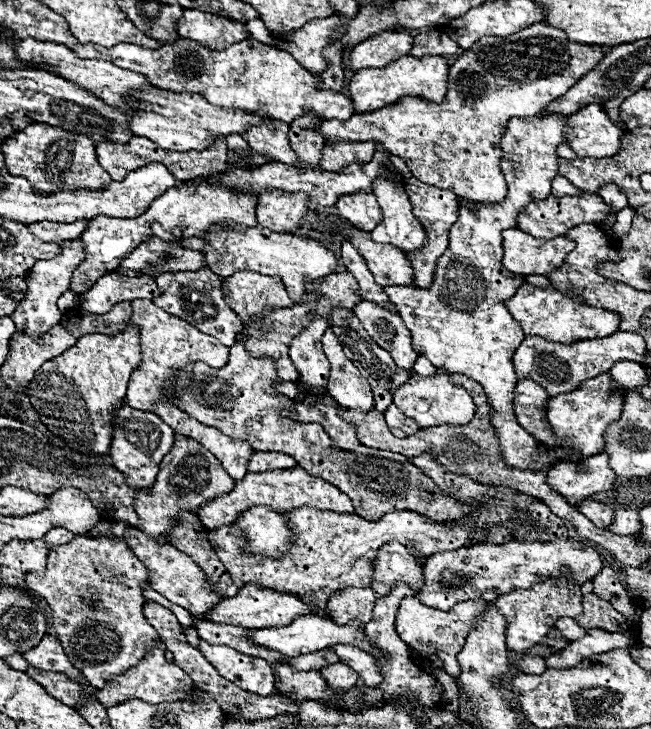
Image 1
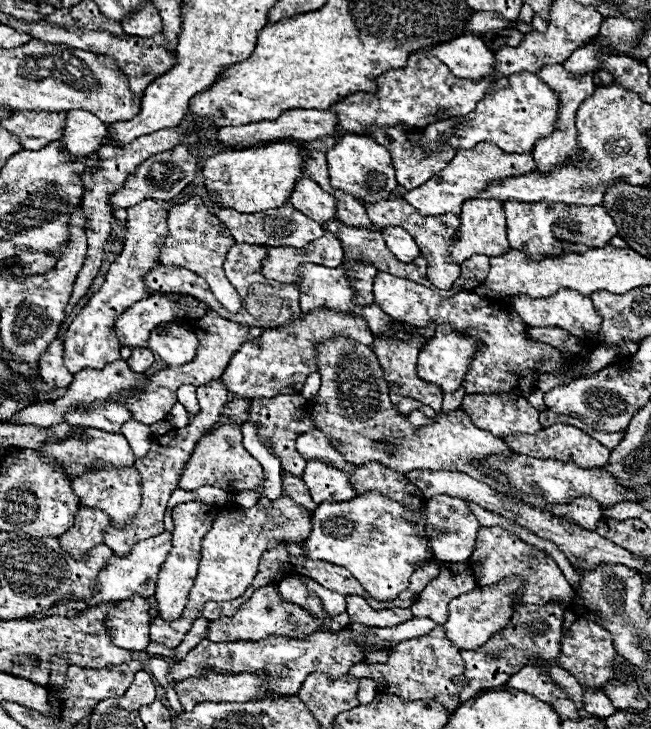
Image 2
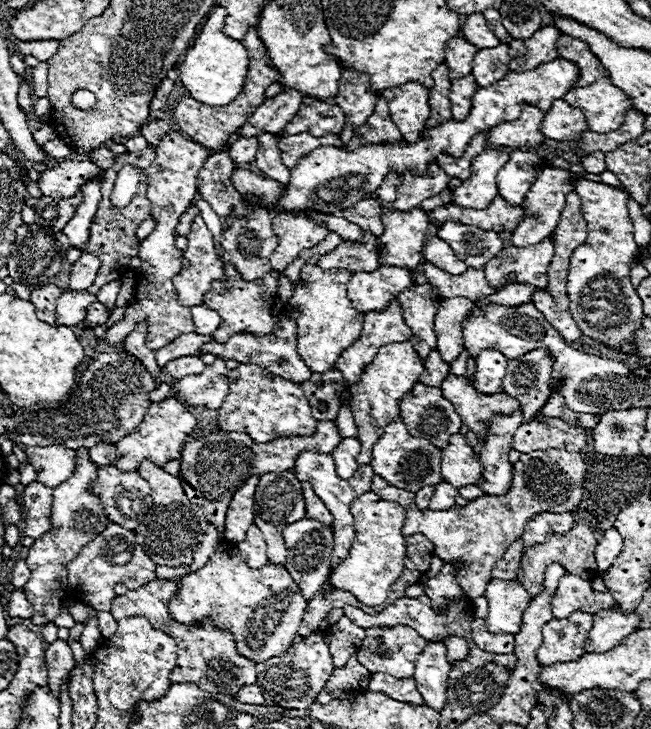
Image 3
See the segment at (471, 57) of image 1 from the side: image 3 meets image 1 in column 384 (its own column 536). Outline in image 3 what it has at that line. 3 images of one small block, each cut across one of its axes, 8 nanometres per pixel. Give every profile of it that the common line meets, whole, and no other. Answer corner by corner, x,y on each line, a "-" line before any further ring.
526,104
526,108
520,110
518,120
512,120
510,124
498,124
498,128
492,128
488,132
488,142
510,148
538,148
546,140
546,136
540,132
542,118
542,110

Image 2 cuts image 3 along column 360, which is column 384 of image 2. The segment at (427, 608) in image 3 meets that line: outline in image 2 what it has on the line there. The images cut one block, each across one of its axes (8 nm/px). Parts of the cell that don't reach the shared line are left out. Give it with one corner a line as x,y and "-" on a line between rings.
346,596
346,612
350,614
352,622
360,622
366,626
398,626
412,618
412,612
408,608
392,608
392,610
374,610
362,600
360,596

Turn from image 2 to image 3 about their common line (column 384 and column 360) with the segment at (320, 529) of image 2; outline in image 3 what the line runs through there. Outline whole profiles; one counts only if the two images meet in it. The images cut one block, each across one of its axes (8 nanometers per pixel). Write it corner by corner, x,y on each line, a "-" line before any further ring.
366,492
352,502
354,516
354,544
346,560
338,564
330,582
334,588
352,592
362,604
380,606
386,602
392,582
396,582
404,570
406,542
402,536
402,524
406,510
398,502
386,502
374,492

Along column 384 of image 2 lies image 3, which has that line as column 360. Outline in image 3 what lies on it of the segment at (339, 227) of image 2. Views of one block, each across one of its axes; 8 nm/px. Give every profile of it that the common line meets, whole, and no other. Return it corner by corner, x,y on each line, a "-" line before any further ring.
366,232
360,244
340,244
338,248
334,248
334,252
320,256
316,266
324,270
344,268
350,274
374,272
378,268
378,256
374,254
374,240
376,236

